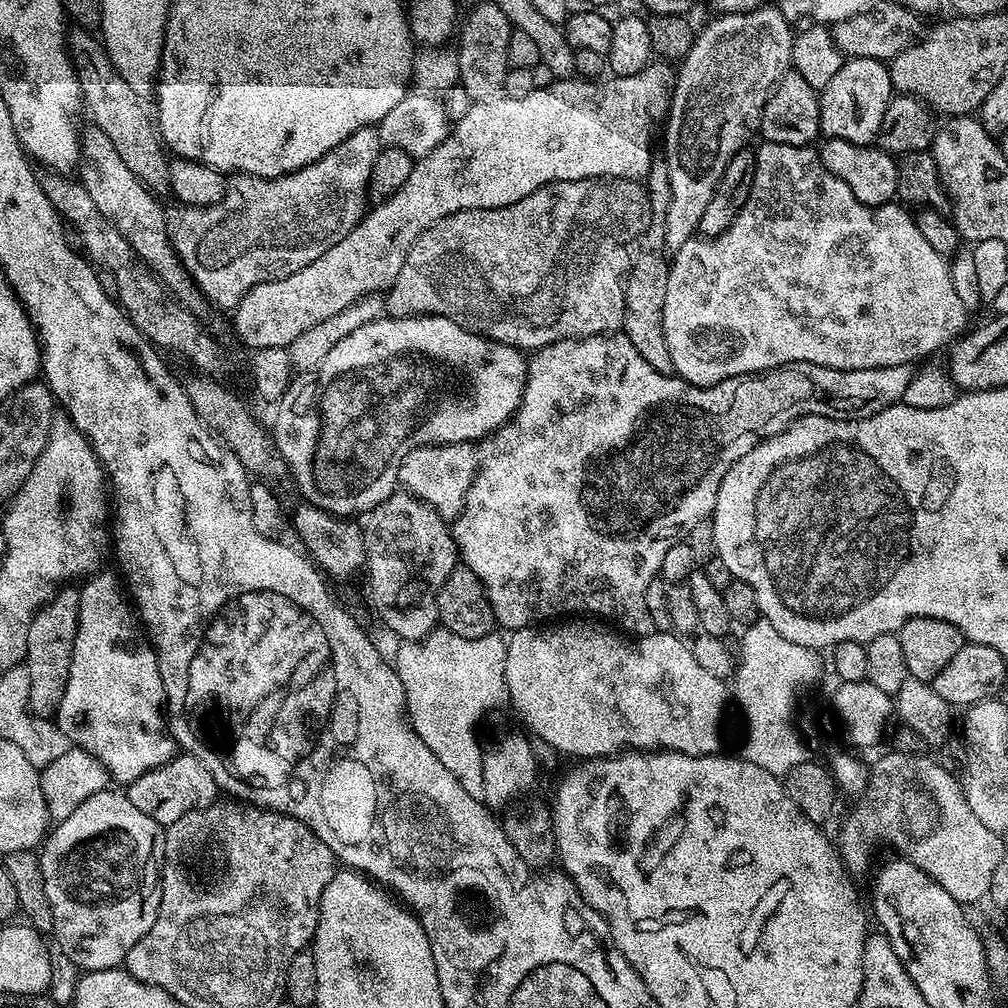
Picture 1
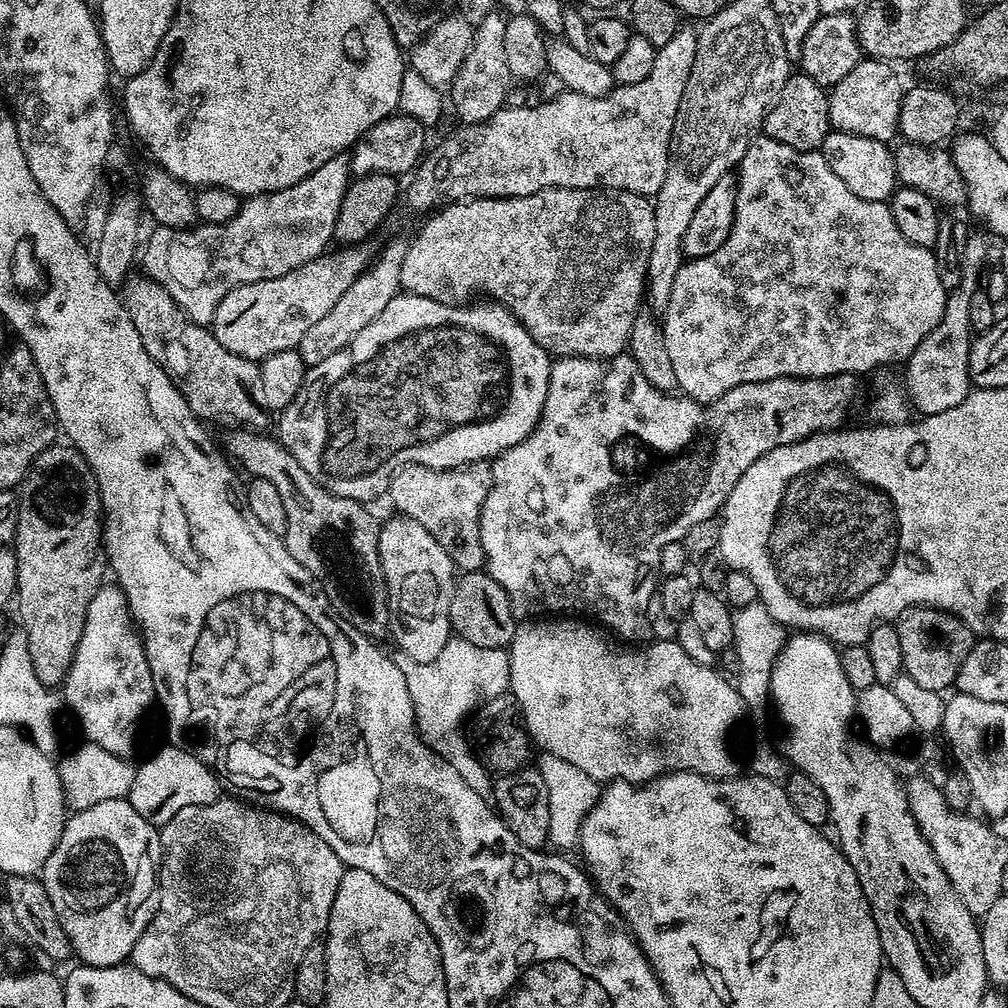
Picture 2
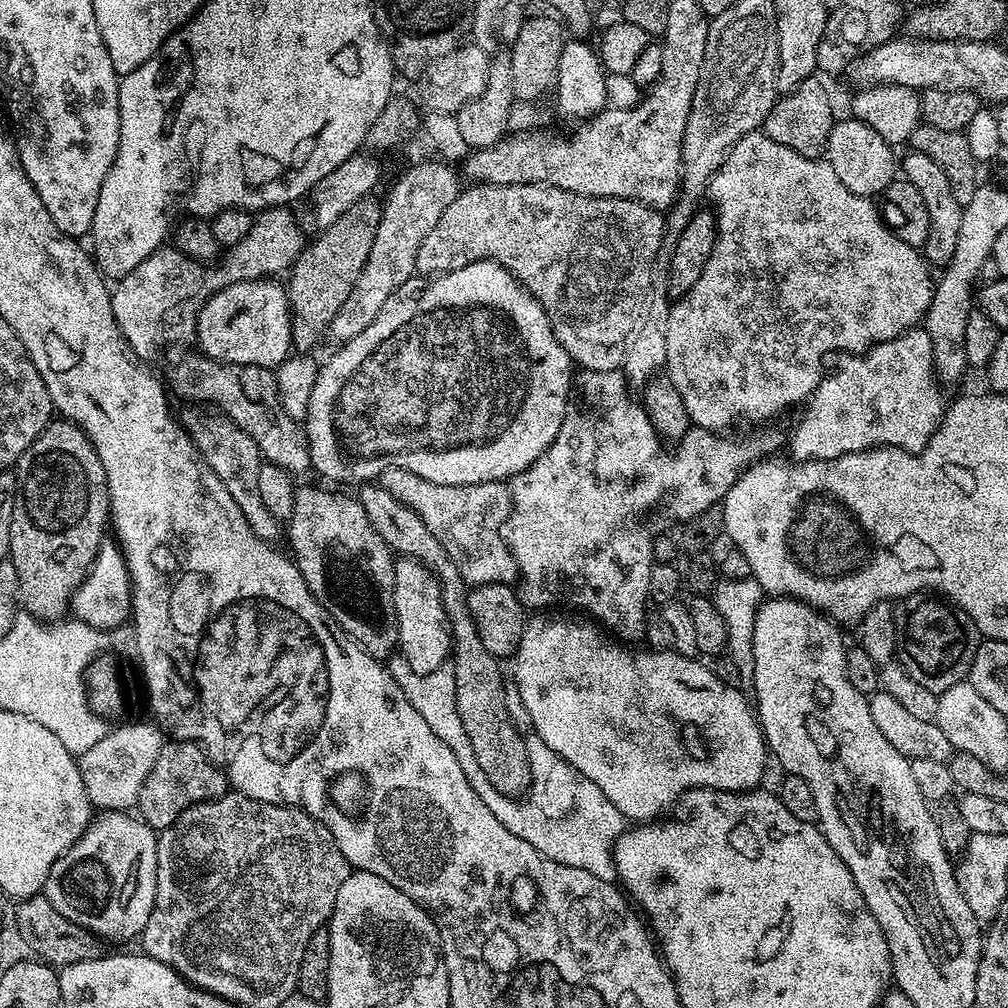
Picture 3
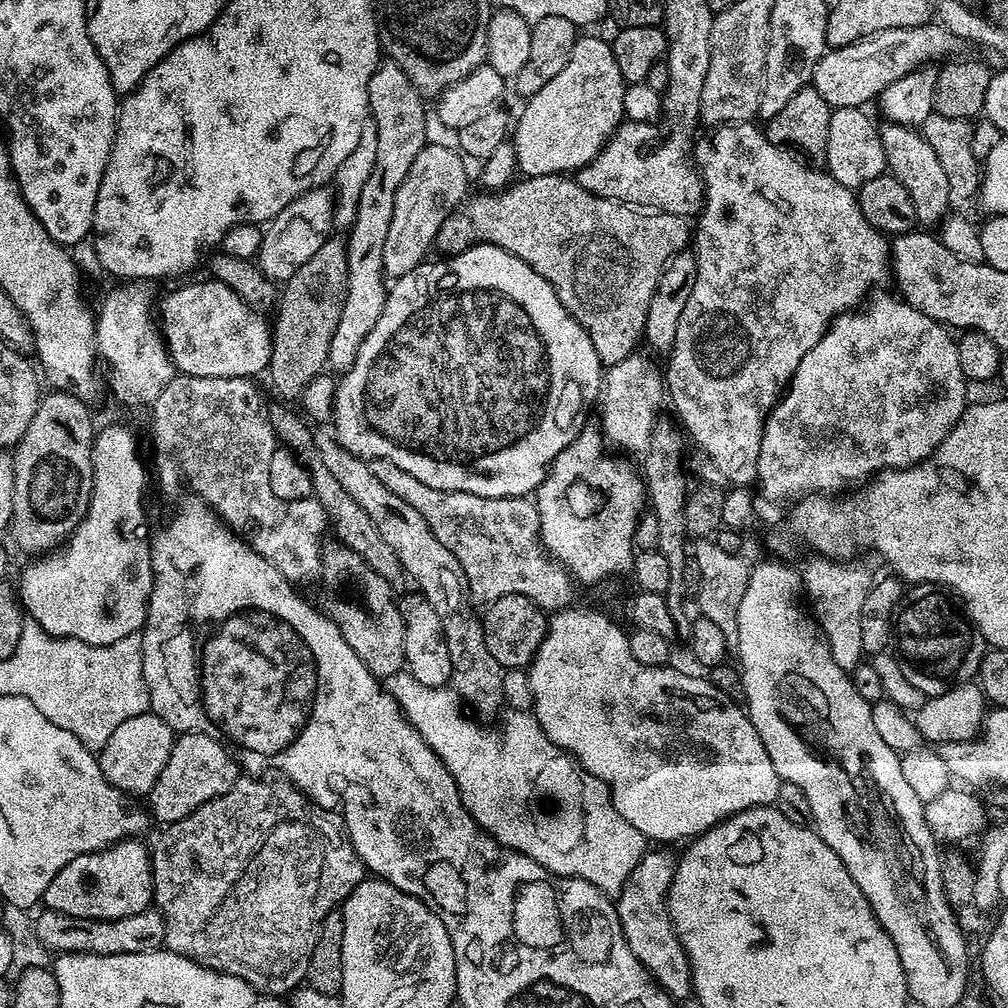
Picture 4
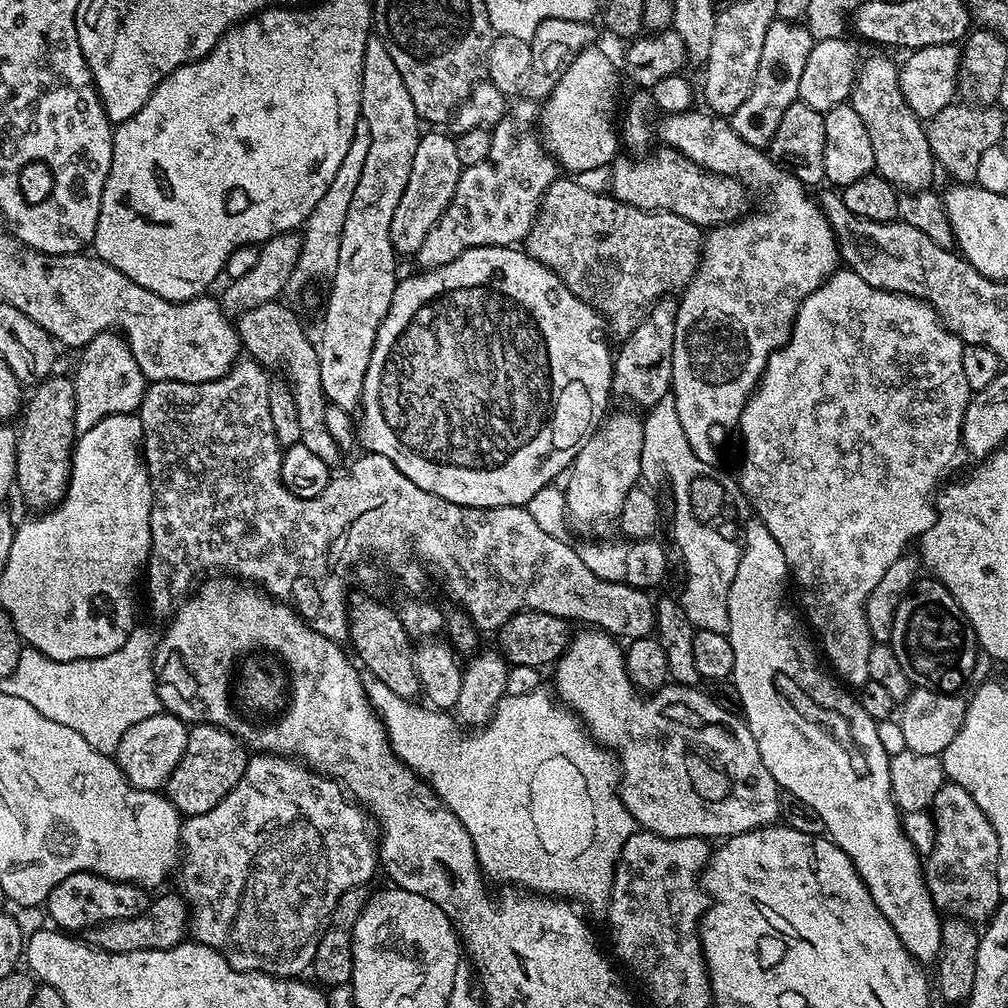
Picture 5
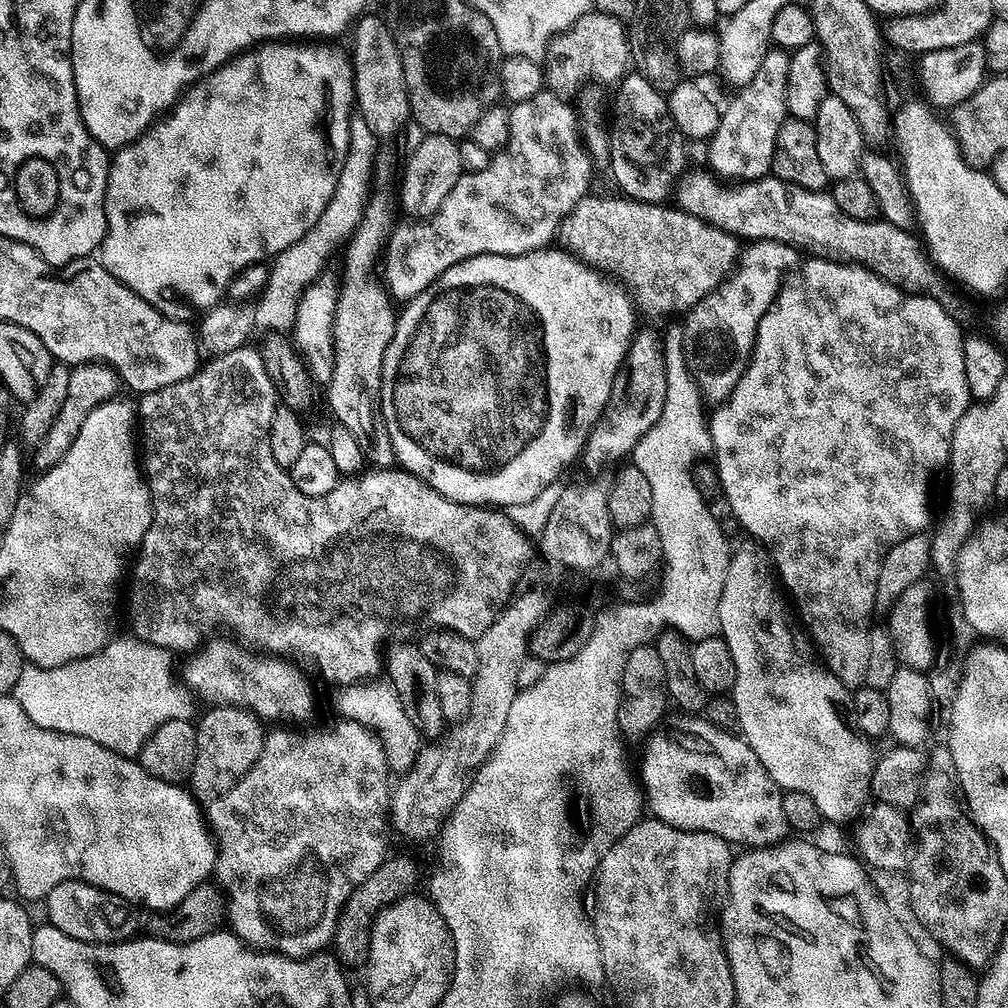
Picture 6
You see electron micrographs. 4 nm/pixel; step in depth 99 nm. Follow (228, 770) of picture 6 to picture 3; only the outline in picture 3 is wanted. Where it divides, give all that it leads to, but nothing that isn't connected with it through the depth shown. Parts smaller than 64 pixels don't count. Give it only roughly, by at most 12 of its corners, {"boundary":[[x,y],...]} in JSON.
{"boundary":[[188,738],[165,743],[138,816],[155,830],[230,788]]}

